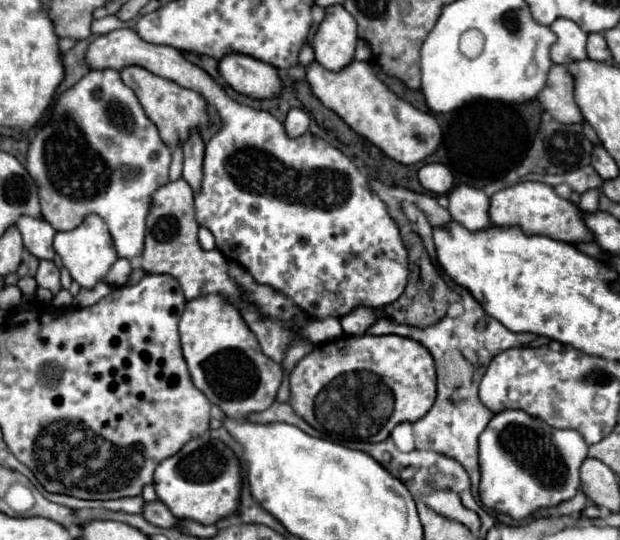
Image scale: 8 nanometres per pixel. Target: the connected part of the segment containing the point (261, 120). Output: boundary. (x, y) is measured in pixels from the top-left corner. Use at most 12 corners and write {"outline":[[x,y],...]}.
{"outline":[[115,29],[91,69],[199,91],[197,221],[313,319],[397,301],[407,249],[339,149],[287,137],[181,51]]}

